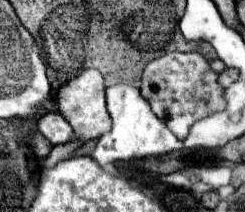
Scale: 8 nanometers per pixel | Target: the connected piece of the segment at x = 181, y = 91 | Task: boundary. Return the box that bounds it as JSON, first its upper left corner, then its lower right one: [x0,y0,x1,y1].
[141,51,225,139]

